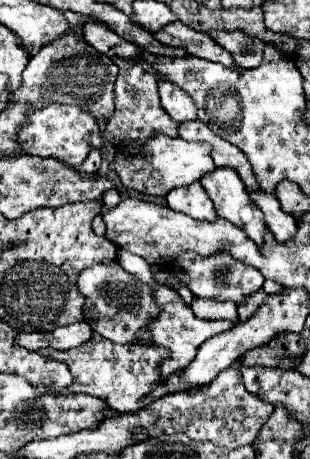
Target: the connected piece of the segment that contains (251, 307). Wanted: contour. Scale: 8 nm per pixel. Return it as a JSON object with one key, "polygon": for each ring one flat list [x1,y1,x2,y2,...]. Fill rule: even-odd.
{"polygon":[[259,290,259,292,255,292,255,294,251,294,251,296,247,296,247,300,243,300,243,302,239,302,239,306,237,306,237,314,239,314,239,320,249,320,251,316,253,316,253,312,257,310,257,306,265,300,265,290]]}

